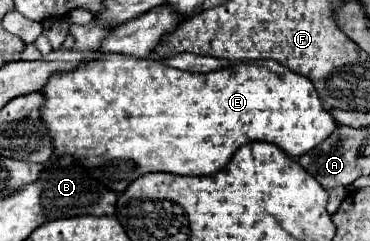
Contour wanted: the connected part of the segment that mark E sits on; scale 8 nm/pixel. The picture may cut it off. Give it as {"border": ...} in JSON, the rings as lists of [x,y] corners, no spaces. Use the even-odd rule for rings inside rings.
{"border":[[[105,54],[101,60],[85,62],[75,72],[53,76],[43,92],[47,92],[43,124],[51,134],[55,156],[73,156],[101,186],[119,194],[127,190],[135,178],[149,172],[181,176],[217,174],[245,142],[269,142],[291,158],[299,158],[337,128],[337,122],[323,108],[311,80],[273,60],[241,62],[225,70],[193,74],[149,58],[139,60],[125,54]]]}

